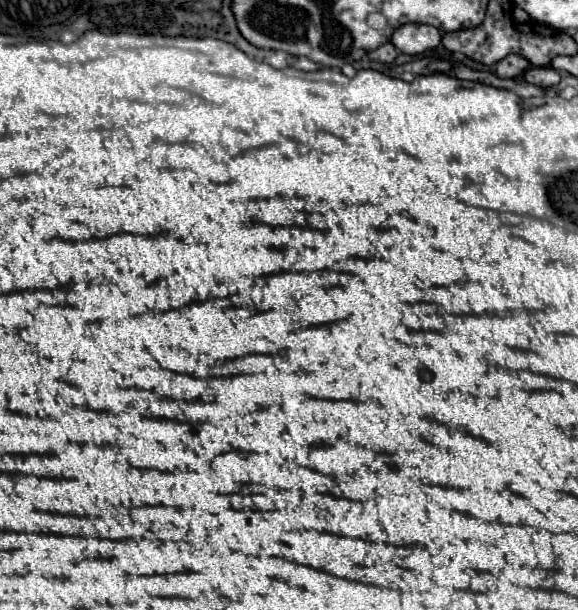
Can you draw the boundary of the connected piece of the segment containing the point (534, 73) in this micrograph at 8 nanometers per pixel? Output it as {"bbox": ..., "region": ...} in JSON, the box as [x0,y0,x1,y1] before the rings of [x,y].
{"bbox":[526,67,560,89],"region":[[[530,67],[526,71],[526,83],[532,83],[532,85],[538,85],[538,87],[546,89],[546,87],[558,85],[560,83],[560,75],[552,67]]]}

